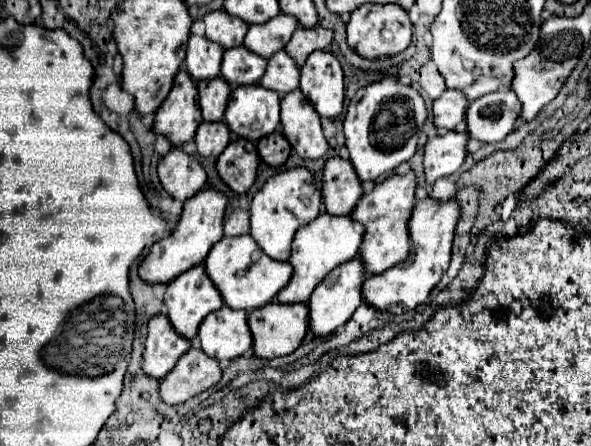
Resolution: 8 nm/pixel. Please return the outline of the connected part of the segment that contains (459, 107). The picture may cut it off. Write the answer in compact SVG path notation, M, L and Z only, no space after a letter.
M446 90L438 100L434 100L434 124L444 130L454 130L470 106L470 100L460 90Z

